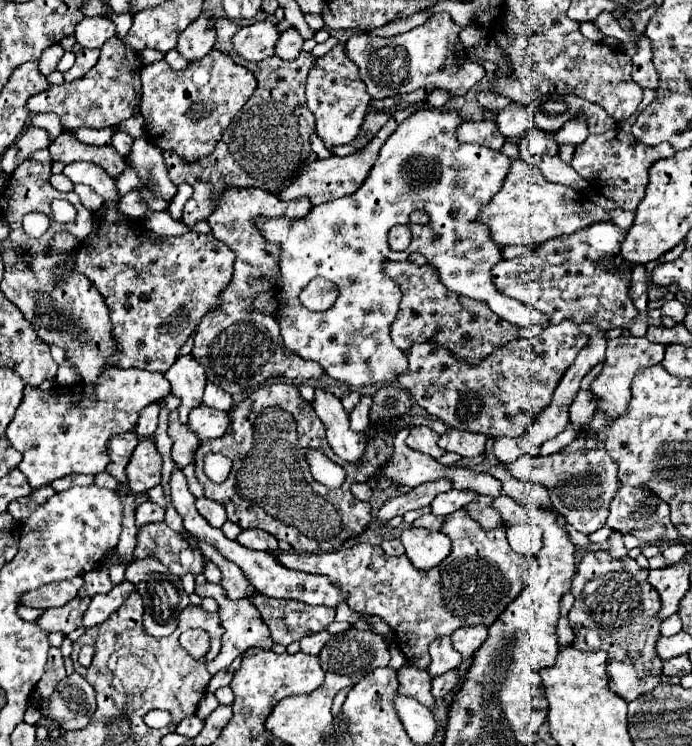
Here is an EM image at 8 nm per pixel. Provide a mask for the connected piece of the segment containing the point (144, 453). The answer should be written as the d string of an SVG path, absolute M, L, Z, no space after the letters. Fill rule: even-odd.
M143 438L127 466L127 478L129 478L129 490L133 494L145 494L153 486L161 482L161 454L157 452L151 438Z

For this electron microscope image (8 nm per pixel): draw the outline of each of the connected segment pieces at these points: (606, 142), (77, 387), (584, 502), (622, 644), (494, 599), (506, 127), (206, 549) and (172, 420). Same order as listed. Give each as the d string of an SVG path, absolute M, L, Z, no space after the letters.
M613 128L603 134L589 134L587 140L575 148L571 166L591 184L595 192L603 194L609 200L615 200L623 210L637 210L637 206L645 196L645 188L649 182L649 168L657 160L667 158L673 152L675 150L671 148L671 144L643 146L633 138L633 134Z
M105 368L95 384L77 382L47 392L25 386L23 400L7 428L9 442L23 454L19 470L27 476L31 488L47 486L67 474L103 472L109 464L107 442L111 436L133 430L141 408L165 398L169 392L171 384L163 374L137 368Z
M583 426L579 436L557 454L539 458L521 456L515 462L507 462L501 466L505 466L517 480L545 486L551 496L553 508L561 516L565 516L567 524L583 534L591 534L605 524L609 516L609 504L619 488L617 464L611 460L611 456L607 456L605 444L597 438L595 428L591 426Z
M597 550L597 552L587 552L573 576L571 592L575 596L575 604L569 612L569 622L575 632L575 642L573 646L583 652L597 652L605 650L607 652L607 674L609 674L609 686L611 690L621 696L623 700L631 702L637 696L651 692L655 686L661 684L661 668L663 660L655 656L655 642L659 640L659 626L661 620L657 618L659 612L659 594L657 590L647 582L649 570L643 570L637 566L637 562L629 556L623 558L611 558L609 552Z
M457 510L451 516L447 516L441 530L453 542L453 550L447 556L447 560L439 562L439 568L443 568L443 576L439 568L417 570L407 560L407 556L387 556L381 546L373 546L373 544L355 544L337 552L319 552L319 554L277 552L277 550L269 554L275 556L275 560L285 568L327 576L331 584L339 584L339 588L349 594L347 604L351 606L351 610L359 614L381 616L391 626L395 634L395 642L403 650L407 662L415 668L425 670L429 664L429 644L439 636L451 636L457 628L463 628L463 626L493 624L493 620L497 620L503 614L503 608L507 608L517 598L517 594L525 588L525 572L535 560L533 556L523 556L511 550L503 524L487 530L479 522L475 522L465 510Z
M511 102L501 112L497 112L497 126L505 138L519 138L527 128L533 126L531 112L525 104Z
M197 542L197 546L199 546L201 554L203 554L205 558L209 558L211 562L215 562L215 564L219 566L219 570L223 572L221 586L225 588L225 592L227 592L227 596L229 596L231 600L249 598L249 596L255 596L255 594L257 594L255 586L247 580L247 576L243 574L243 570L241 570L237 564L233 564L233 562L227 560L225 556L221 556L219 550L215 550L215 548L213 548L211 544L207 544L207 542Z
M171 412L169 416L169 436L175 444L175 464L179 468L185 468L193 462L193 454L199 448L199 438L191 432L189 426L179 422L179 414Z

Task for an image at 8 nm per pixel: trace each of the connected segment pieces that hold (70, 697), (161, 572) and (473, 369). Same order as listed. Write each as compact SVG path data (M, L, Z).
M71 674L55 688L55 692L39 702L45 718L55 720L63 730L85 728L95 712L95 690L81 674Z
M147 558L147 560L133 560L133 564L127 564L125 580L133 582L137 592L143 598L143 604L145 604L143 624L145 624L147 634L151 634L151 636L173 634L179 624L179 614L189 604L189 596L185 594L185 590L181 586L181 578L171 576L171 572L163 564L159 564L155 558Z
M563 320L563 324L547 326L537 338L513 340L511 344L507 344L507 348L499 348L499 352L487 356L487 360L483 360L479 366L463 364L461 360L455 360L455 356L451 356L451 352L447 352L445 348L435 348L435 344L415 344L415 348L407 352L409 372L399 376L397 382L401 388L411 392L415 402L425 408L429 416L443 420L449 428L481 432L491 438L525 436L531 428L531 422L551 402L551 396L559 380L563 378L563 372L573 364L579 350L587 344L589 336L583 334L573 320Z

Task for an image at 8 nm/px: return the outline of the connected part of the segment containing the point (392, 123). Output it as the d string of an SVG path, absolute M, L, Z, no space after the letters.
M417 102L417 104L411 104L411 106L403 108L403 110L395 110L393 116L387 120L387 124L379 130L379 134L377 134L365 148L361 148L359 152L355 152L355 154L351 154L351 156L347 156L347 158L329 156L329 158L325 158L325 160L315 160L315 162L311 162L311 164L305 168L305 172L295 178L293 184L289 184L287 188L283 188L283 190L277 194L279 200L295 200L295 198L299 198L299 196L307 196L307 198L311 200L311 204L323 204L323 202L327 202L327 200L337 200L337 198L355 194L355 192L359 190L359 186L365 182L365 178L369 176L369 172L371 172L371 168L373 168L373 164L375 164L377 156L379 156L379 150L381 150L381 146L387 142L387 138L397 130L397 126L399 126L405 118L409 118L413 112L421 110L423 106L425 106L425 102Z

